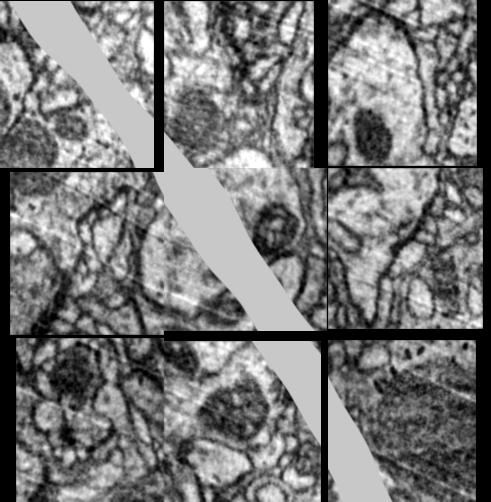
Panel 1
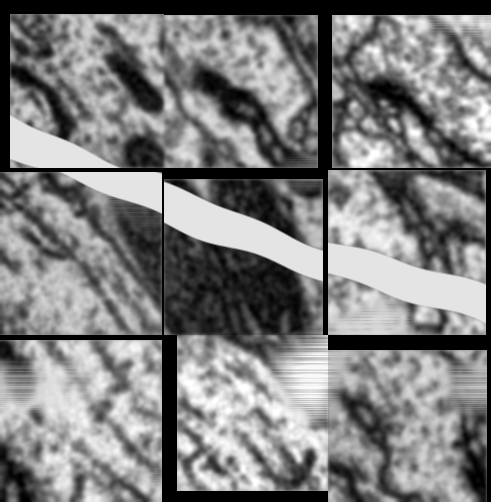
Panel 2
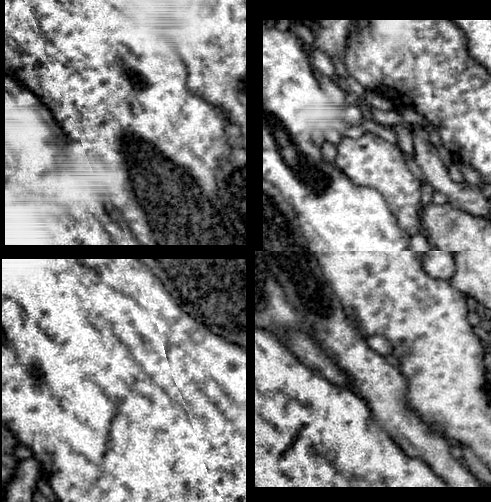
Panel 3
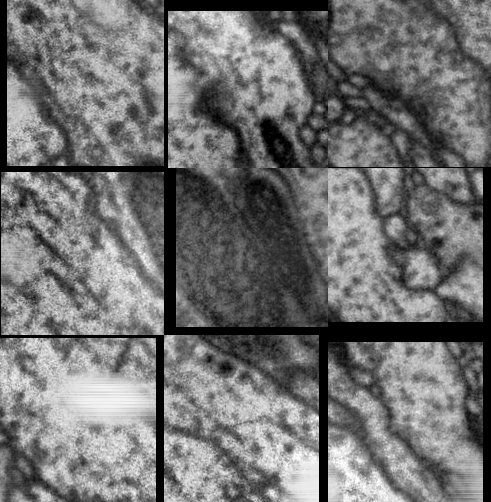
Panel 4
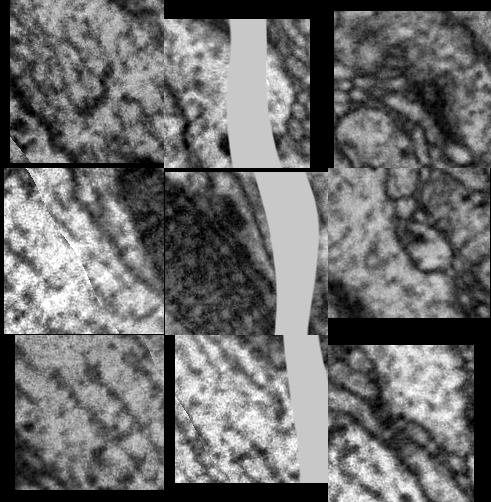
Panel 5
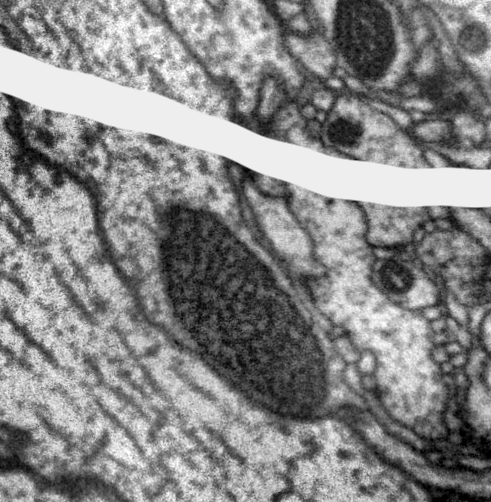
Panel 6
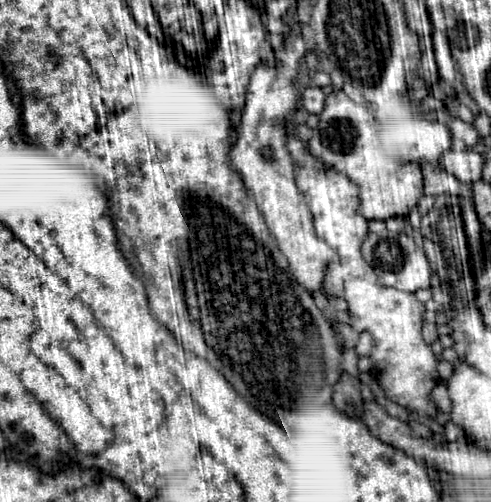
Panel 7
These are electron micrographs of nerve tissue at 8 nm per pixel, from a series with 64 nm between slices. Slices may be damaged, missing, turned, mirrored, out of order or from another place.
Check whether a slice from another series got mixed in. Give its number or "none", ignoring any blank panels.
1

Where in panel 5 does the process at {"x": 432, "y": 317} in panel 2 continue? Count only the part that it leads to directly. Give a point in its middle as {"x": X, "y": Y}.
{"x": 429, "y": 249}

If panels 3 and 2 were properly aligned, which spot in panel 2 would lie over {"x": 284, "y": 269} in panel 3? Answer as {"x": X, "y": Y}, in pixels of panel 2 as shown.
{"x": 269, "y": 324}

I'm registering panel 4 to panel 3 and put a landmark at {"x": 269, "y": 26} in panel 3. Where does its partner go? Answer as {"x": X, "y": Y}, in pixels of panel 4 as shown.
{"x": 261, "y": 28}

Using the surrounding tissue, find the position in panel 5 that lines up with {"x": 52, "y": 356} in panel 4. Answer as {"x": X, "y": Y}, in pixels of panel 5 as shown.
{"x": 70, "y": 355}

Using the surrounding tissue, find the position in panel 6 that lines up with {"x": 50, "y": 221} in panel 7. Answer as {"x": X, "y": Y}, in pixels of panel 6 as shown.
{"x": 41, "y": 231}

